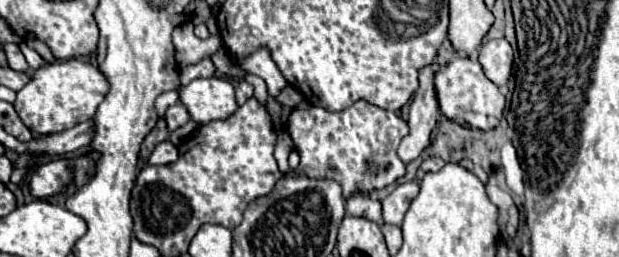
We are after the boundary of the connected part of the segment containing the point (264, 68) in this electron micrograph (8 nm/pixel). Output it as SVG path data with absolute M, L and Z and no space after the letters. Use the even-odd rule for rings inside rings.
M266 48L256 50L256 52L250 54L246 60L238 62L238 66L244 68L246 72L250 72L250 74L260 76L260 78L266 82L266 86L268 86L268 94L274 96L274 98L276 98L276 96L284 90L284 86L288 84L286 78L280 74L278 66L274 64L274 60L270 58L270 52L268 52Z

